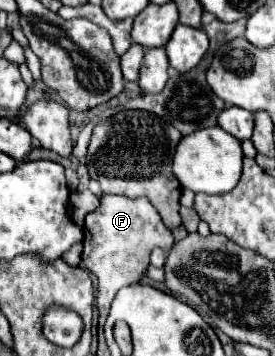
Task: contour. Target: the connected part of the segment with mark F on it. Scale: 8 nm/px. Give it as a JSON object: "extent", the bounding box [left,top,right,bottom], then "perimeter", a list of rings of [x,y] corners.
{"extent":[83,195,173,327],"perimeter":[[[103,195],[101,205],[93,213],[87,213],[83,225],[83,265],[99,279],[99,327],[103,327],[115,293],[125,285],[137,283],[145,275],[151,251],[155,247],[169,251],[173,243],[173,233],[163,225],[159,213],[155,211],[149,199]]]}

